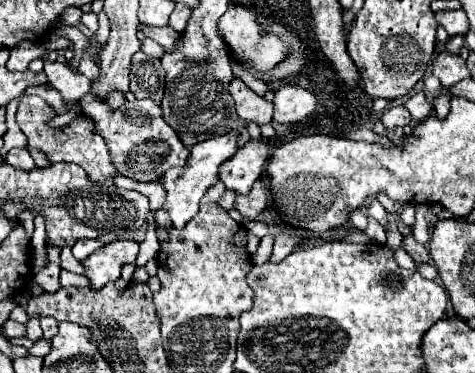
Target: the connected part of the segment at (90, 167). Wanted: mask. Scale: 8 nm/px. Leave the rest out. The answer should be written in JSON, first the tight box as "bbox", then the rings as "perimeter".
{"bbox":[17,97,119,187],"perimeter":[[[23,97],[21,99],[19,109],[17,109],[17,125],[27,135],[29,147],[45,153],[49,163],[75,163],[87,173],[89,181],[113,187],[115,185],[113,179],[119,175],[119,171],[109,157],[105,139],[95,133],[95,121],[89,115],[81,113],[69,125],[51,127],[51,121],[55,117],[57,117],[55,109],[41,97]]]}

